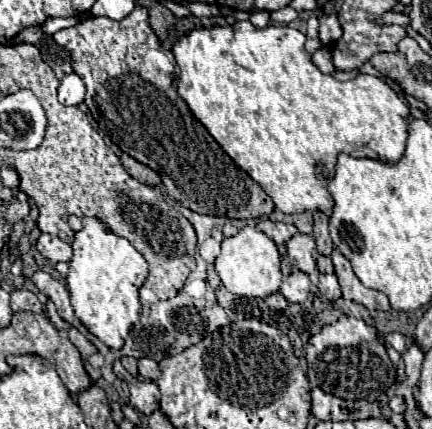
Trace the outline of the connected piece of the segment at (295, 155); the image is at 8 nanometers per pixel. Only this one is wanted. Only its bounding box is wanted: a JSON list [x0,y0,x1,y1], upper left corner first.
[172,20,410,214]

